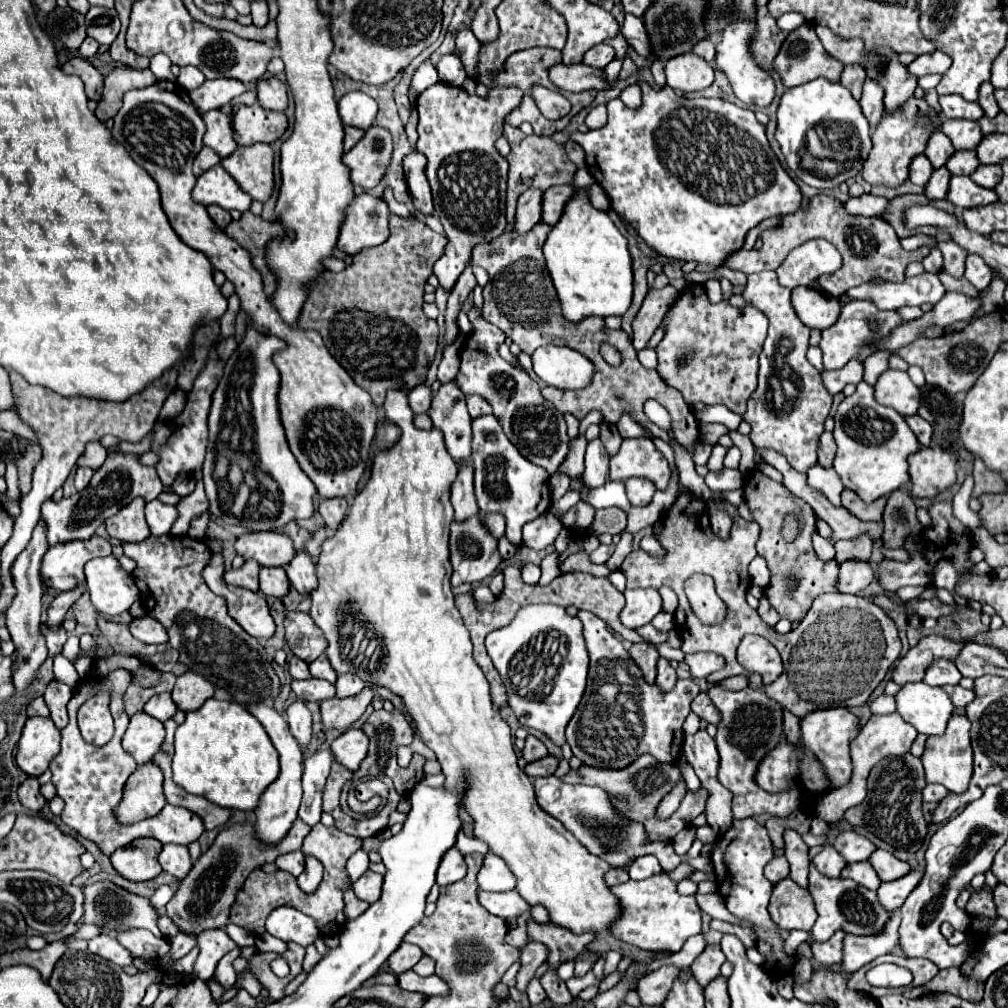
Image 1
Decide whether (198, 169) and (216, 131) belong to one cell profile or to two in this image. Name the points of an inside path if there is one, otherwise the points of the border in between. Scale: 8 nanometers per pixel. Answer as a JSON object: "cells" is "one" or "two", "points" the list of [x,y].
{"cells":"two","points":[[204,145],[208,146],[209,148],[212,148],[222,159]]}

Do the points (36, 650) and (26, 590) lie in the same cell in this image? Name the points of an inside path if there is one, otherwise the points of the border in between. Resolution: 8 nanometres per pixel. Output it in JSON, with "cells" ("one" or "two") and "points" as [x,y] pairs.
{"cells":"one","points":[[38,637]]}

